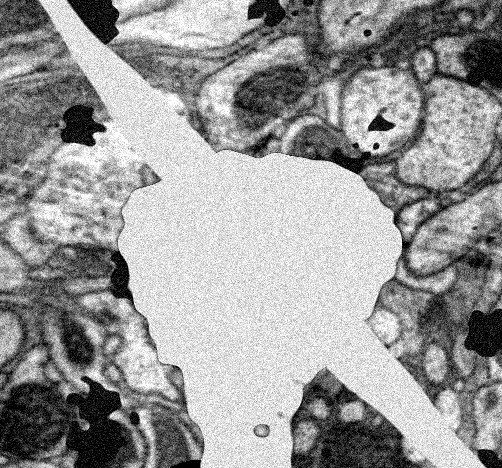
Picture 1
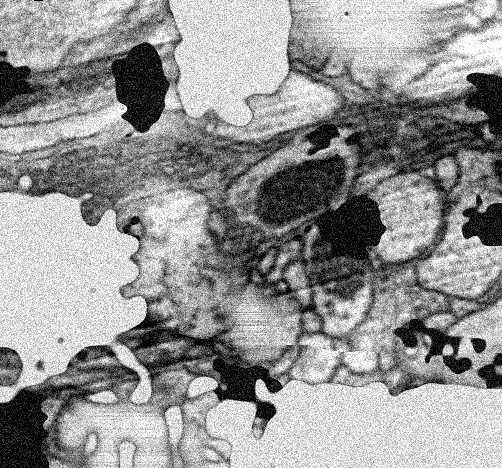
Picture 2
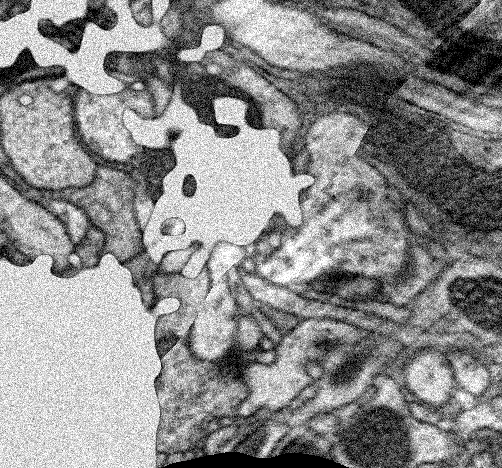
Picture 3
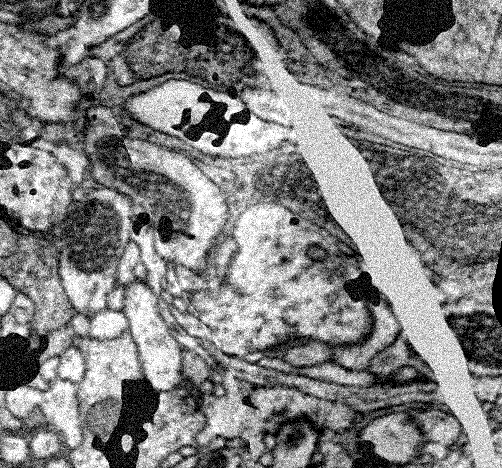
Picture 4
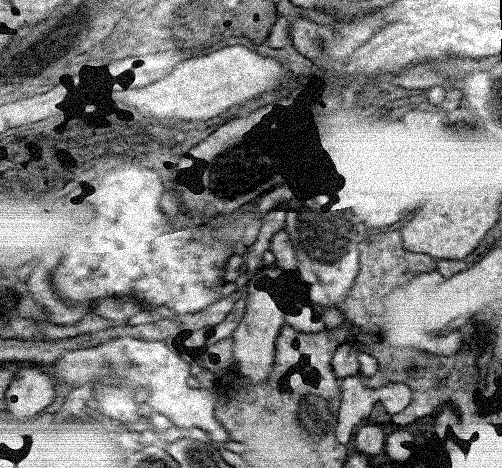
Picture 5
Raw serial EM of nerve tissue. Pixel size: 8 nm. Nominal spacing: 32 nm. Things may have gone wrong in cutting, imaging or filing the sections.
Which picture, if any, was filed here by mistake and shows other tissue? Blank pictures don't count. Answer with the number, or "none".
none

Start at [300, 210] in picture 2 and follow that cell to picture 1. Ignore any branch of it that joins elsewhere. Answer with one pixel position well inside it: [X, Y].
[241, 106]

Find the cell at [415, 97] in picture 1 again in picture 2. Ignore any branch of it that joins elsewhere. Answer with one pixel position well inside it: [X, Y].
[403, 217]

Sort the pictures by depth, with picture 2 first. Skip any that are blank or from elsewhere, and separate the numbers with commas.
2, 5, 4, 3, 1

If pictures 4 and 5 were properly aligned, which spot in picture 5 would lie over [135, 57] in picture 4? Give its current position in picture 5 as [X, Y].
[266, 20]

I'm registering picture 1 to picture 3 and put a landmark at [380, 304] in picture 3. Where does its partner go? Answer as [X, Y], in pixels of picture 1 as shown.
[56, 269]

